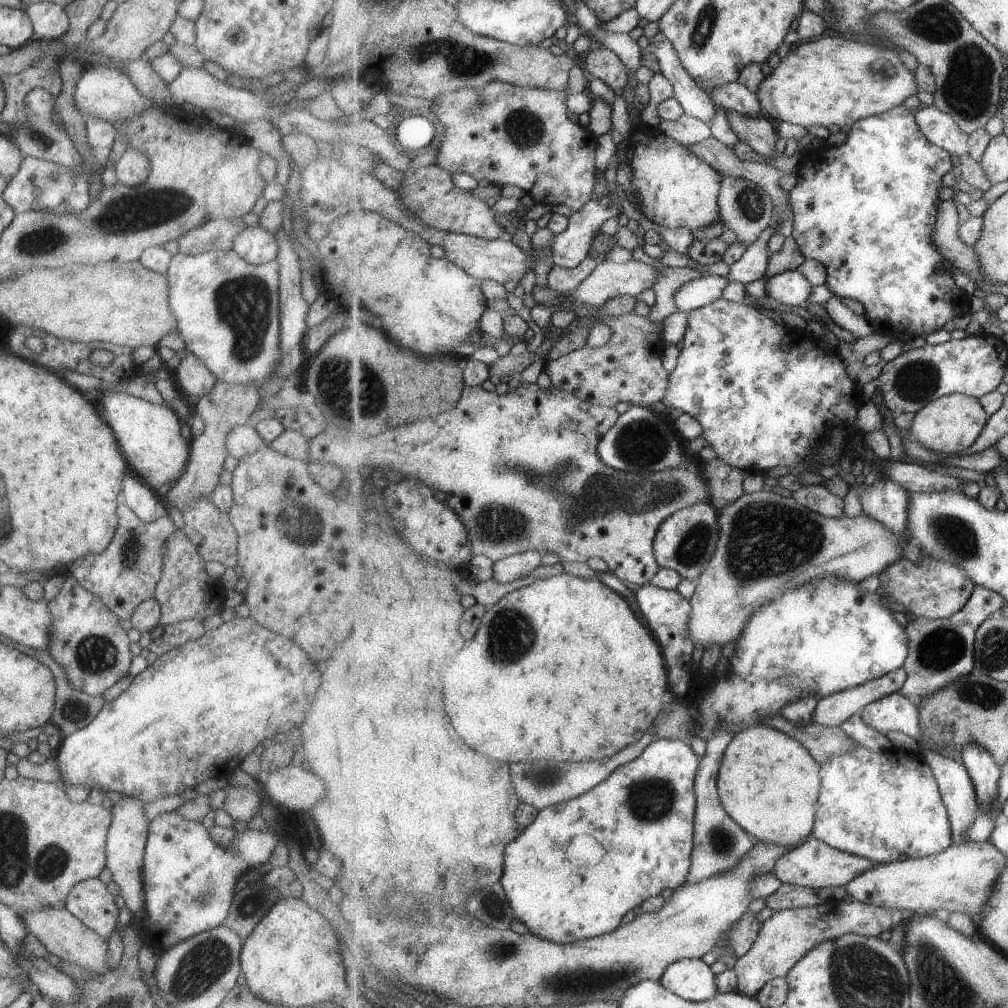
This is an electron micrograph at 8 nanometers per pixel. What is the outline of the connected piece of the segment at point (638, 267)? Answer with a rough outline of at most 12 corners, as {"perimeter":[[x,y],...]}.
{"perimeter":[[604,261],[565,296],[601,306],[641,296],[659,272],[639,261]]}

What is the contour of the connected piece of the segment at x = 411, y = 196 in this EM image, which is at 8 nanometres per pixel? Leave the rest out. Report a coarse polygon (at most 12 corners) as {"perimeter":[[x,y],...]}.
{"perimeter":[[433,162],[406,172],[401,204],[429,228],[499,239],[477,192]]}

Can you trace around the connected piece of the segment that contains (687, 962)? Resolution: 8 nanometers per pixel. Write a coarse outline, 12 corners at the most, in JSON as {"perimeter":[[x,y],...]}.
{"perimeter":[[701,958],[667,968],[661,984],[703,1002],[719,994],[717,975]]}

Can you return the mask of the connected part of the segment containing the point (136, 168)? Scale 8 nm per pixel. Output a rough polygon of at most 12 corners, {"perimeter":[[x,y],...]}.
{"perimeter":[[125,149],[116,162],[116,180],[142,185],[149,160],[139,150]]}

